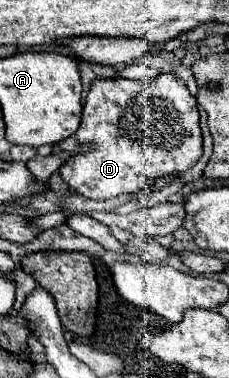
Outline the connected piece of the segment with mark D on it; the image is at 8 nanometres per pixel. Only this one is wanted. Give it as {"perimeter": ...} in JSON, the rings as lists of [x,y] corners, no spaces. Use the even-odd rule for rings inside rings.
{"perimeter":[[[161,72],[159,76],[151,80],[95,80],[87,102],[83,108],[83,122],[75,136],[63,140],[59,144],[61,150],[75,150],[81,144],[93,144],[91,152],[73,156],[67,160],[59,172],[63,180],[81,196],[93,198],[93,200],[107,200],[121,194],[133,194],[151,190],[157,178],[167,176],[169,172],[183,172],[191,168],[203,154],[203,140],[201,140],[201,128],[199,128],[199,112],[197,102],[175,74]]]}

